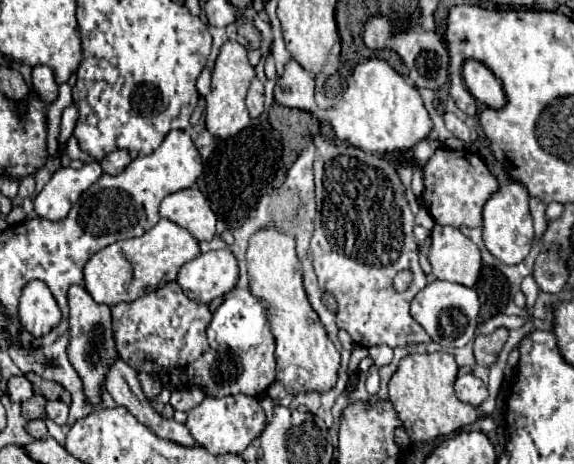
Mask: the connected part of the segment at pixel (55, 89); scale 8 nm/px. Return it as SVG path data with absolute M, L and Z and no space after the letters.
M37 65L33 67L33 87L37 91L37 95L47 101L47 103L53 103L59 95L59 85L55 81L55 75L51 71L51 67L47 65Z

